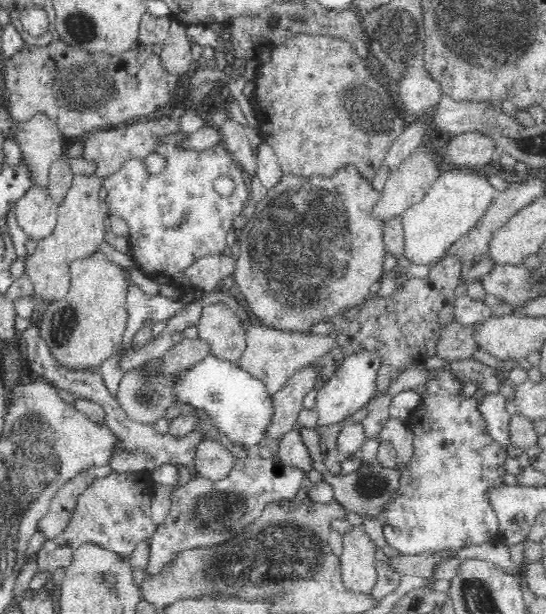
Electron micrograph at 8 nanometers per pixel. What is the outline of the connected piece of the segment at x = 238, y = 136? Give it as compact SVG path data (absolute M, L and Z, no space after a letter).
M232 116L226 117L220 126L222 144L249 176L255 174L255 161L251 144L244 127Z

